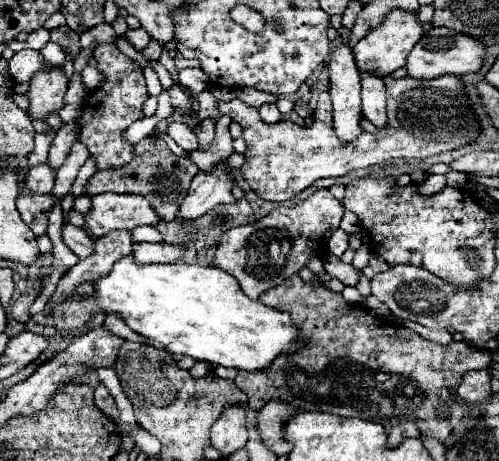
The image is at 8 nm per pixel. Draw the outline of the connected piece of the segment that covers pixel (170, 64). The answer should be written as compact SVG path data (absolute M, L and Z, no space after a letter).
M163 46L163 50L162 50L161 56L159 58L159 62L168 70L168 72L170 73L171 78L173 79L175 84L179 85L180 88L183 90L183 87L181 87L181 85L179 83L178 71L176 69L174 61L169 56L169 53L166 50L165 46Z

